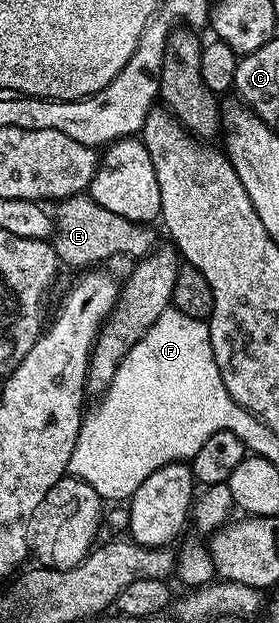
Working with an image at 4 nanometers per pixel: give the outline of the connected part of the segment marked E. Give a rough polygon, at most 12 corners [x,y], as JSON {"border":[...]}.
{"border":[[66,196],[53,213],[59,261],[86,270],[154,251],[149,223]]}

